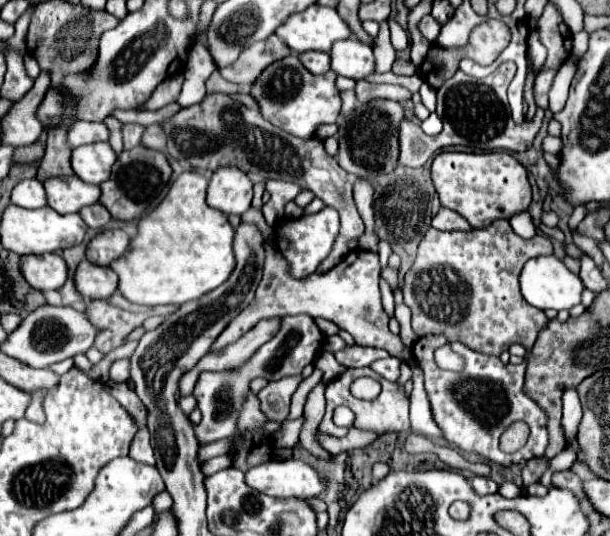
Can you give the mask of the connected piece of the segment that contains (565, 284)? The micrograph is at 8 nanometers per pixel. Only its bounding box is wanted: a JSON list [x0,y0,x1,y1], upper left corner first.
[520,255,584,311]

